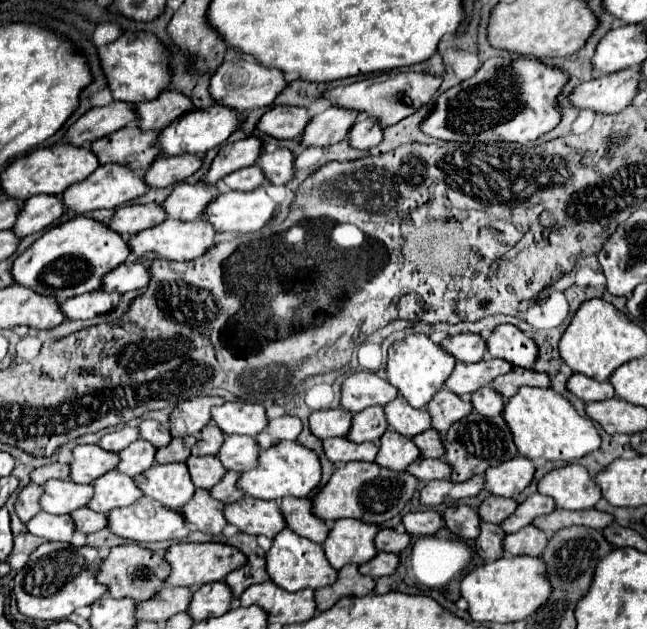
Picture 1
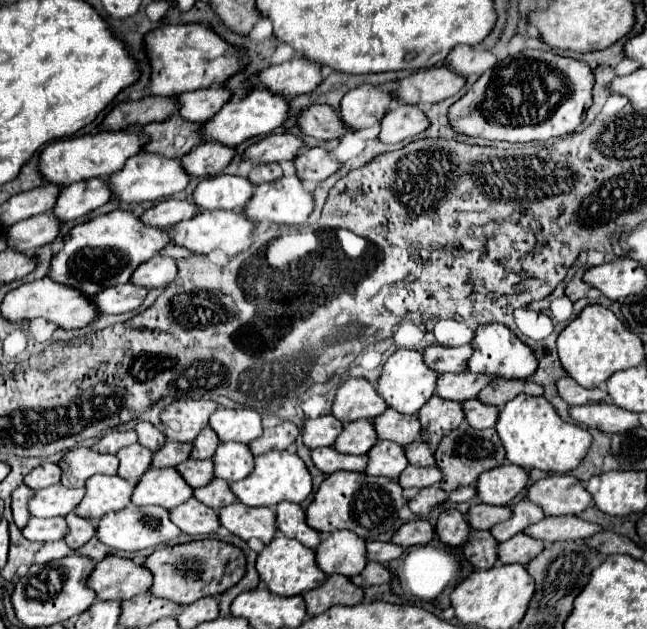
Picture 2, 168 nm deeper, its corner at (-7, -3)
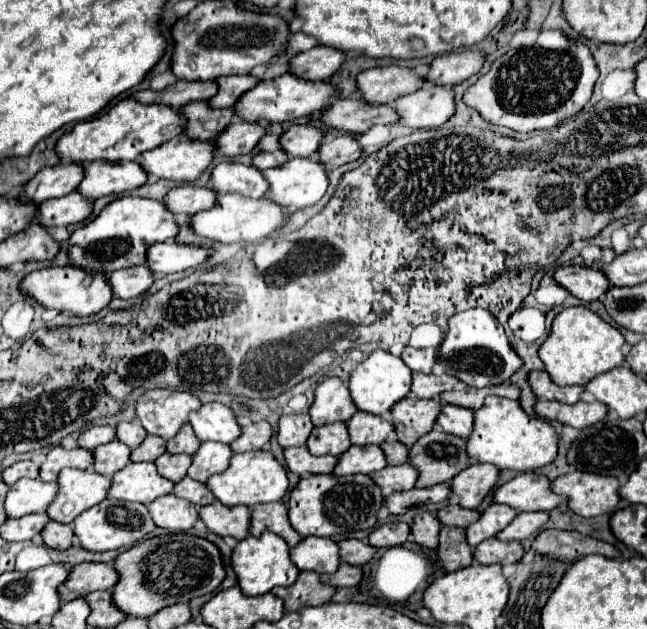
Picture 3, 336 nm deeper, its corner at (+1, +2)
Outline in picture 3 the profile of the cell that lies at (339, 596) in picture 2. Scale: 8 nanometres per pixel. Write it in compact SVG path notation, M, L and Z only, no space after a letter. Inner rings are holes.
M301 572L293 586L275 588L271 592L275 596L283 598L285 610L297 612L305 606L319 606L319 604L329 602L333 598L333 594L337 592L337 588L329 586L329 584L323 584L321 576L317 572Z

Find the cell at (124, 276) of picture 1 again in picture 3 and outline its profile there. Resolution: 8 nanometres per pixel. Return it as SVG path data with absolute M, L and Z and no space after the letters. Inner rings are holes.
M161 242L147 250L145 262L155 274L173 274L201 264L209 256L209 248L185 246L175 242Z

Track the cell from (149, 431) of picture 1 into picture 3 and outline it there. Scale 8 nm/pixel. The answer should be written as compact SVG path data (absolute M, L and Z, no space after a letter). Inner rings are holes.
M121 422L117 424L117 438L129 448L137 448L147 438L147 434L139 422Z

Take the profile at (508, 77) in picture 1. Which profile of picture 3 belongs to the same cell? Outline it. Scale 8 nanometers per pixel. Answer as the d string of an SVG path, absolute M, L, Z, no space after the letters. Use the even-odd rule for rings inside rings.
M541 30L539 38L531 46L509 48L501 58L497 58L491 64L489 72L483 74L473 86L465 90L463 102L467 108L479 112L481 118L493 126L503 126L515 132L547 130L575 116L589 102L597 76L599 76L599 70L587 46L569 40L559 30Z

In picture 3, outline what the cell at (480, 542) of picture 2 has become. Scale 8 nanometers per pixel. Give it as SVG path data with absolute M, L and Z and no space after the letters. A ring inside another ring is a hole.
M443 526L439 534L439 560L445 566L445 570L461 570L473 564L473 548L469 546L465 538L463 528L451 528Z

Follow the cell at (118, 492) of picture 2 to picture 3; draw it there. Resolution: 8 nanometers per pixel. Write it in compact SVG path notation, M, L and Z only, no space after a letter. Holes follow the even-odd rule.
M65 468L59 474L59 494L47 508L51 520L71 524L83 510L103 502L107 498L111 478L101 476L95 470Z

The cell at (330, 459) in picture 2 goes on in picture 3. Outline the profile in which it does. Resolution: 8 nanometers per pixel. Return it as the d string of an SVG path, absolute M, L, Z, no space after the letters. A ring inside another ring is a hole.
M305 446L285 448L287 468L299 476L305 474L329 474L337 466L337 456L313 456Z

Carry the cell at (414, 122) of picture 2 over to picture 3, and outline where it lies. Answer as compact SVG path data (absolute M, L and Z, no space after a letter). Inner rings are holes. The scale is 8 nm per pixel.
M425 84L421 90L401 96L395 104L399 122L409 128L439 128L453 112L453 90Z

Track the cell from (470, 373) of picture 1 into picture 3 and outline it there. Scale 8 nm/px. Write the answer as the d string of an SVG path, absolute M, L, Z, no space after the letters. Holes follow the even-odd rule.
M413 374L413 386L411 392L419 398L435 398L441 392L453 390L453 386L457 386L457 378L443 374L443 376L435 376L435 374Z

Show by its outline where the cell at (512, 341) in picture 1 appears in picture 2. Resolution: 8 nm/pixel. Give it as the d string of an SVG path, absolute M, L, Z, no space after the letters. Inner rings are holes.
M487 323L483 327L475 329L475 337L471 341L473 355L467 361L467 369L471 373L487 373L489 377L499 377L499 379L527 379L529 375L535 373L537 369L537 359L533 351L517 339L513 331L509 331L503 323Z

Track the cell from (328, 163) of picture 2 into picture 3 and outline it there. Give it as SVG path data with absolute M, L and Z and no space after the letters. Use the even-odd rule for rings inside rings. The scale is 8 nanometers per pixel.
M337 136L337 138L321 144L315 158L319 162L325 162L327 168L337 168L337 166L357 160L359 154L361 154L361 148L353 136Z

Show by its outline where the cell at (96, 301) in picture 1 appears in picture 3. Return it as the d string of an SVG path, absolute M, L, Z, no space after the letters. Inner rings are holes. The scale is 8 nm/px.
M133 266L129 270L117 270L107 278L113 296L121 300L137 298L153 284L153 272L147 266Z

